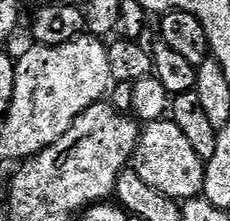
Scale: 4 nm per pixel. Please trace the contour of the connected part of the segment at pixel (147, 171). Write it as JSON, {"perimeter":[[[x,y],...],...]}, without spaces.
{"perimeter":[[[171,118],[143,125],[140,144],[136,147],[134,167],[138,178],[142,178],[146,186],[154,186],[158,194],[166,194],[177,202],[197,199],[204,191],[205,163],[202,158],[198,158],[198,153],[194,146],[190,146],[186,134],[178,130]]]}

